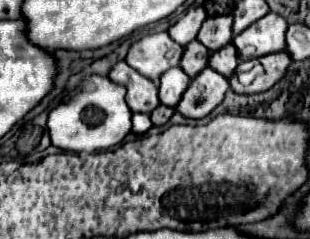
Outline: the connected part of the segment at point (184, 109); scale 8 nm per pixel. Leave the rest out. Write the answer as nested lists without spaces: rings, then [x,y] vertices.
[[[205,68],[197,78],[191,80],[191,86],[185,90],[175,110],[187,118],[203,118],[221,104],[227,88],[229,80],[223,74],[213,68]]]

